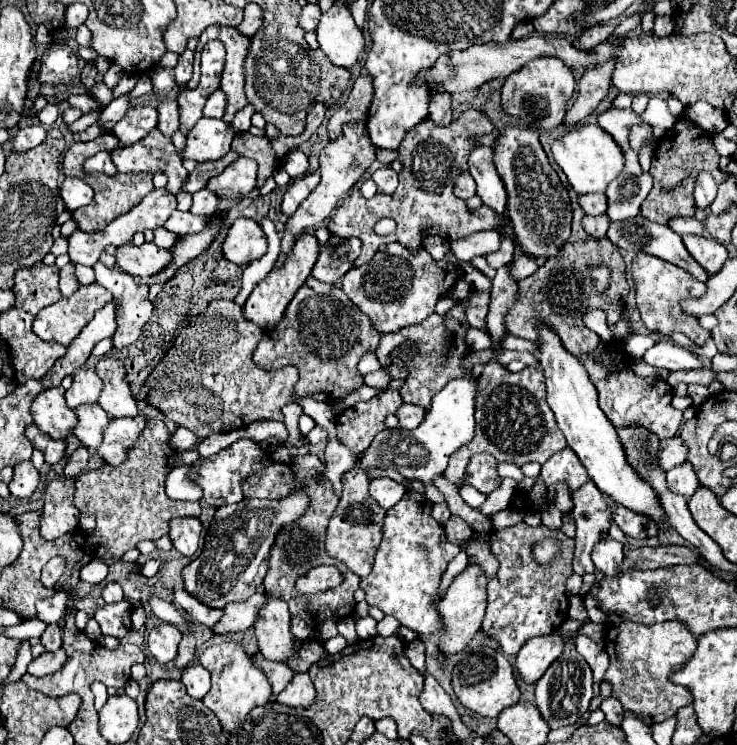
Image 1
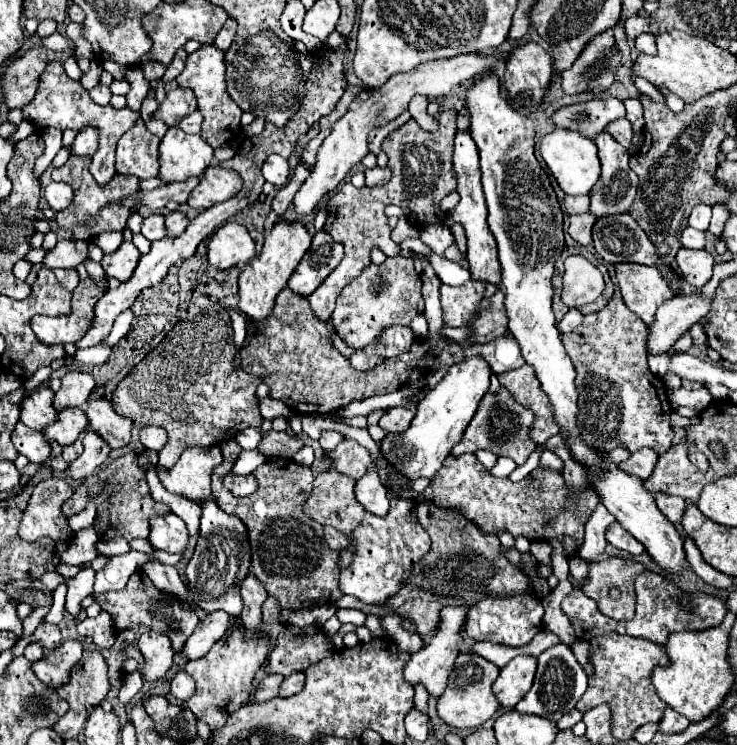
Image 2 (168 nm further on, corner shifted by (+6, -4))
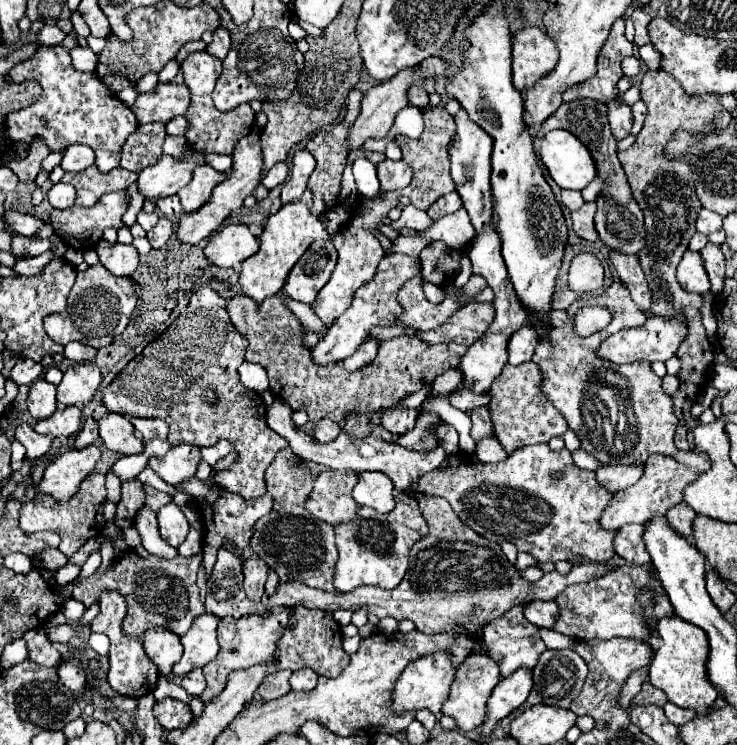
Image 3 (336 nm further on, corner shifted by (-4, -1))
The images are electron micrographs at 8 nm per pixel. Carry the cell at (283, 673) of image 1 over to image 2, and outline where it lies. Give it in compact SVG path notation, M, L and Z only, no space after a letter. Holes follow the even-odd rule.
M268 673L256 687L256 693L254 693L254 699L258 703L264 703L264 701L270 701L274 697L278 697L278 689L280 689L280 683L284 681L282 675L278 673Z

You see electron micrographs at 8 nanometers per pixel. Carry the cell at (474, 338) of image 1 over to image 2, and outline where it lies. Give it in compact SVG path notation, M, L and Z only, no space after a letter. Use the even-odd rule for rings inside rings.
M512 335L498 337L486 345L462 347L466 357L484 357L494 373L504 373L522 367L526 361L520 355L520 347Z

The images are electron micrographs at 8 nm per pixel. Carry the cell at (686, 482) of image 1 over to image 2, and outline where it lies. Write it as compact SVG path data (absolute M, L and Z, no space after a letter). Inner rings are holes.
M658 491L656 493L656 505L672 523L680 523L682 521L682 515L684 515L684 509L686 509L686 501L682 497Z

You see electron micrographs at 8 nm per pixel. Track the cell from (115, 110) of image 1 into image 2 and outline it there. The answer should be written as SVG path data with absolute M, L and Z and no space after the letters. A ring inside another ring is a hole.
M90 125L78 133L72 143L72 155L94 155L98 149L98 127Z

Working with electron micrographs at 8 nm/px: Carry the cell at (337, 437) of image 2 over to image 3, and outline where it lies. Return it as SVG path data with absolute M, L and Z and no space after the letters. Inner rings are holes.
M328 418L318 420L314 424L314 440L318 440L318 442L332 442L332 440L336 440L338 434L340 434L340 426Z

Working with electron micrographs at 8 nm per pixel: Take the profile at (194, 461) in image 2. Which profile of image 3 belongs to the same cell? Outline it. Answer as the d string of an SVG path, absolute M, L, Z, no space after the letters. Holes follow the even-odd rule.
M178 444L170 448L164 456L152 456L148 460L148 466L168 484L180 484L180 480L186 480L188 476L196 474L196 466L200 462L198 446L190 444Z

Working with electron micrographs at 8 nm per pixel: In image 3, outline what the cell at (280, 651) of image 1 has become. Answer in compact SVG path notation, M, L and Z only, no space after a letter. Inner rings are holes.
M248 552L242 564L242 572L244 572L246 596L254 602L260 602L260 596L264 594L264 582L268 578L268 566L264 564L264 560L260 560L260 556Z

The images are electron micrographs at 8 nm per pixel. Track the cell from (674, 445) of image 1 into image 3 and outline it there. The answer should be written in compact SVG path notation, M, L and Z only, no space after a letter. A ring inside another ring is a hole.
M600 466L594 474L598 484L614 494L632 486L640 478L640 472L642 466Z

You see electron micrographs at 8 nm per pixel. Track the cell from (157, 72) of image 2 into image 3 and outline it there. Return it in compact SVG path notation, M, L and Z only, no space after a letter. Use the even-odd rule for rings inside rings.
M150 72L150 74L146 74L146 76L134 86L134 90L136 90L136 94L146 94L146 92L150 92L150 90L154 88L156 82L158 82L158 74L156 74L156 72Z

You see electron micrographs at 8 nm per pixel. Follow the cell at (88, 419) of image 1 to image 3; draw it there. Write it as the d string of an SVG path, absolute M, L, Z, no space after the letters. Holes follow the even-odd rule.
M58 408L52 416L38 420L34 430L50 438L70 438L80 430L80 408Z

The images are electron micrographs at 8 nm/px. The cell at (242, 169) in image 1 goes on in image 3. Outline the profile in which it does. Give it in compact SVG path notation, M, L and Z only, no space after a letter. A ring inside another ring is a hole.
M208 164L194 168L192 180L178 192L184 212L194 212L202 204L206 204L206 200L212 196L212 190L220 184L220 180L224 180L224 174L216 172Z

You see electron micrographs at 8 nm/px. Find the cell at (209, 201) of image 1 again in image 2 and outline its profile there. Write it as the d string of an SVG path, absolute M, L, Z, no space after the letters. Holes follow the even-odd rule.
M172 211L166 215L166 227L170 227L170 235L168 237L178 237L182 235L182 231L186 231L188 227L188 217L186 213L180 211Z

